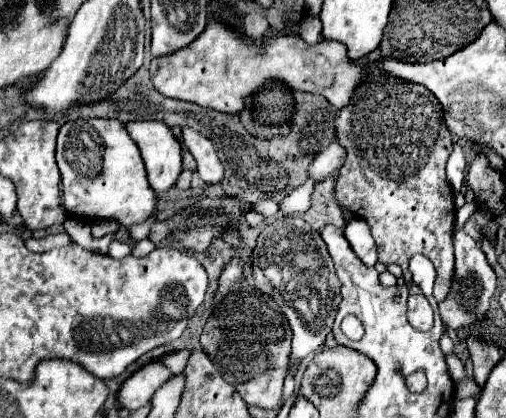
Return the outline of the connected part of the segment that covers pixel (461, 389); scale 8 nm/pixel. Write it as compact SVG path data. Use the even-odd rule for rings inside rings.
M472 378L455 382L454 398L460 400L466 397L474 397L477 402L480 397L480 389Z

